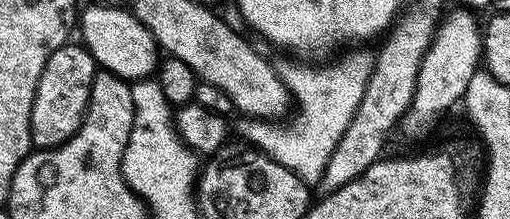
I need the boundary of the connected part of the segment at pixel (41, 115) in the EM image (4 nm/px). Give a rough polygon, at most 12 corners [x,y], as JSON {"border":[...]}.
{"border":[[82,43],[58,47],[32,104],[40,149],[67,141],[98,66]]}

